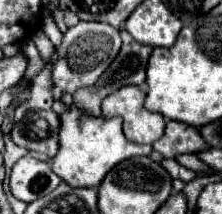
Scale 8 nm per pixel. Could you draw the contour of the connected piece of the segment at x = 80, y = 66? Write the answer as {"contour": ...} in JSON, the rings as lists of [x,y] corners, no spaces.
{"contour":[[[79,22],[77,26],[69,28],[63,36],[63,44],[55,50],[53,62],[53,96],[61,98],[63,92],[73,94],[77,88],[93,86],[99,76],[107,70],[113,58],[119,54],[121,36],[119,28],[103,24],[103,22]]]}

